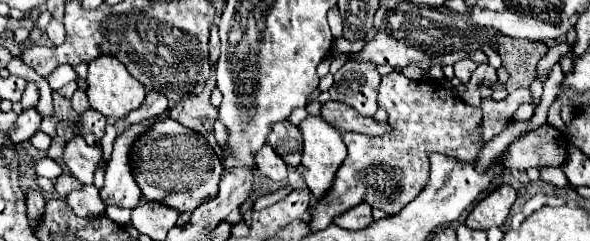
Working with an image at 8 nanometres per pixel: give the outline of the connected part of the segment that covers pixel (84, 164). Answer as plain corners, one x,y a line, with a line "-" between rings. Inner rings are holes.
75,136
71,142
65,144
63,162
69,168
69,172
73,172
73,176
79,178
83,184
93,184
97,168
107,164
103,160
103,148
89,146
81,136

